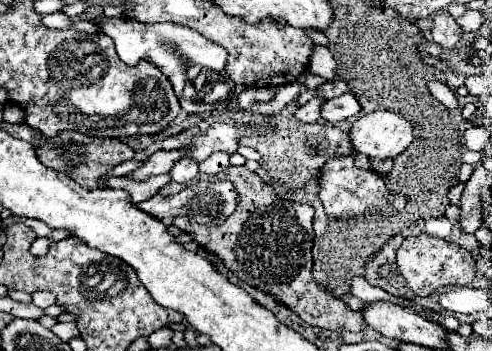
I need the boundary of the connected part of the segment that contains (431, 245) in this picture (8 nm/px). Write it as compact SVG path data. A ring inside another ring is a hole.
M424 233L404 239L400 249L396 251L396 263L398 263L400 275L406 279L408 287L418 297L428 297L436 289L442 289L442 287L468 285L476 275L476 263L464 247L444 241L444 239L424 235Z

